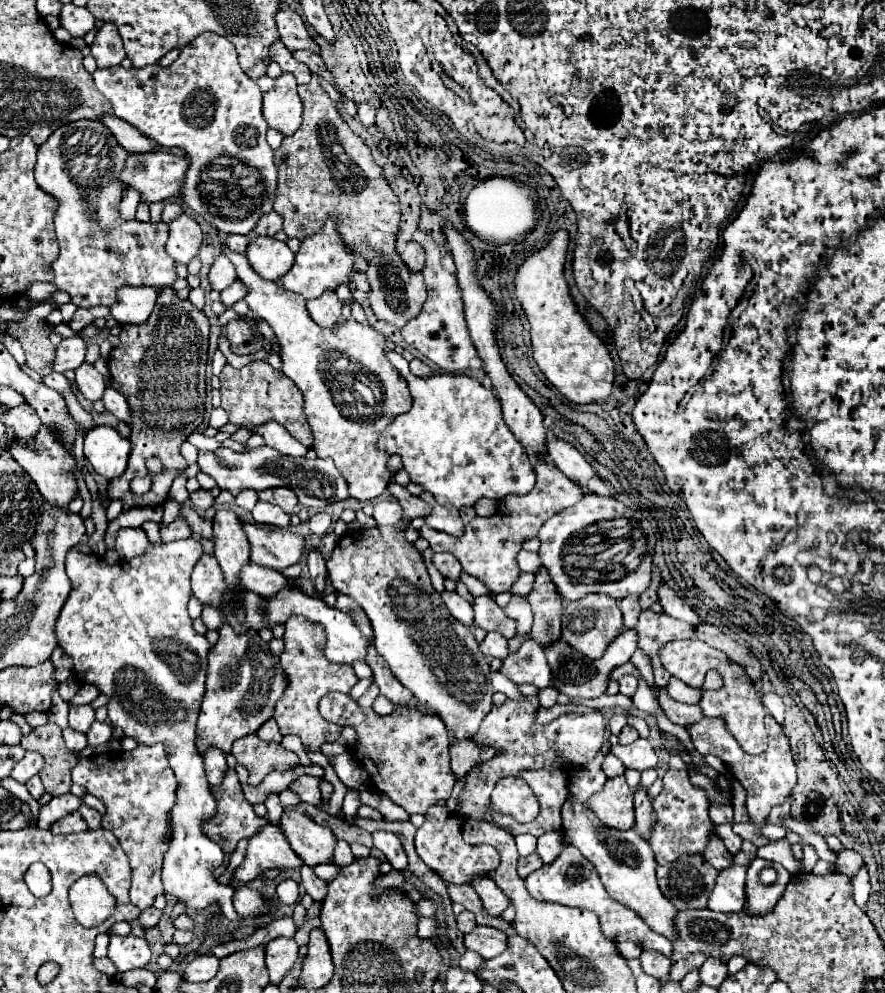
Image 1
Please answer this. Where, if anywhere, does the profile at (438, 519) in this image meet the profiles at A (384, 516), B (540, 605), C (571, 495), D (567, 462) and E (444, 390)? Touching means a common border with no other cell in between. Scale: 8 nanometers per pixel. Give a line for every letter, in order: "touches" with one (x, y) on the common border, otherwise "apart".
A: apart
B: apart
C: touches (445, 531)
D: apart
E: touches (437, 501)

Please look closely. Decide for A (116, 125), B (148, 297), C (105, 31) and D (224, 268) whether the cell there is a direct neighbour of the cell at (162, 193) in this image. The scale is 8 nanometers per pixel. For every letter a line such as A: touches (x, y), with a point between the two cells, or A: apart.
A: touches (143, 152)
B: apart
C: apart
D: apart

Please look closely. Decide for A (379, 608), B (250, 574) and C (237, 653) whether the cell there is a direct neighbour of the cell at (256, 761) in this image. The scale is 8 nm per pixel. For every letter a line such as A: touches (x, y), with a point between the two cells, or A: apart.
A: apart
B: apart
C: touches (240, 738)

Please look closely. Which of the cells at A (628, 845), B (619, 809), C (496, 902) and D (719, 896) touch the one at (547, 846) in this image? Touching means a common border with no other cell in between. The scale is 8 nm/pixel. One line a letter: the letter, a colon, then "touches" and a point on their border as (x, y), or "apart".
A: touches (565, 836)
B: apart
C: apart
D: apart

